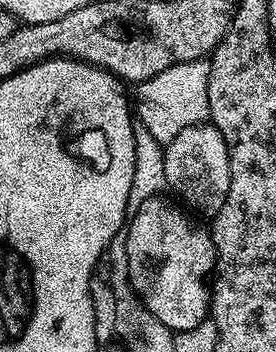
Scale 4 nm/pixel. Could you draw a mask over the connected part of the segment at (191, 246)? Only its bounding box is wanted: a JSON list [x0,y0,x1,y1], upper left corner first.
[123,195,217,334]

